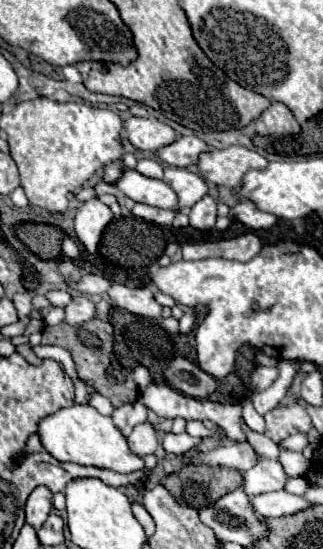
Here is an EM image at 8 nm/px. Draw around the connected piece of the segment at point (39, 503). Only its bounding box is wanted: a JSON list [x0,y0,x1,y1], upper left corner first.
[26,487,52,529]

